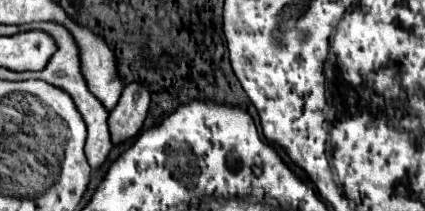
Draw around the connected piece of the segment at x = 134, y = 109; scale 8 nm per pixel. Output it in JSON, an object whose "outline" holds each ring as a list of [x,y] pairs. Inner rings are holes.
{"outline":[[[142,82],[126,84],[116,108],[110,112],[112,142],[124,142],[136,136],[146,120],[150,106],[150,90]]]}

